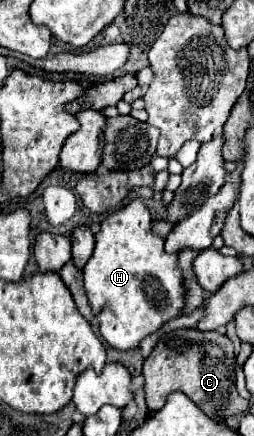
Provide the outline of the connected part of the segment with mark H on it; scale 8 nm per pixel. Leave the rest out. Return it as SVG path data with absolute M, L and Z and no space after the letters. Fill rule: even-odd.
M135 198L127 206L109 214L95 234L95 250L83 268L83 282L93 318L99 320L101 336L117 350L137 348L143 338L161 328L167 320L181 314L183 308L183 276L177 268L177 256L169 256L163 248L165 240L151 232L151 216L145 204Z

